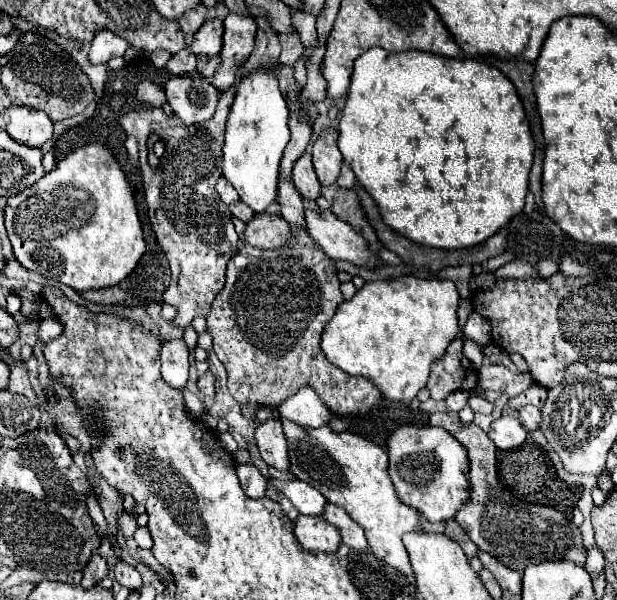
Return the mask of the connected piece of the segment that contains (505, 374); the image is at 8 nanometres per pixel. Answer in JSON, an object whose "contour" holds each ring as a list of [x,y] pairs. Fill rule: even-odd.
{"contour":[[[483,366],[479,368],[479,388],[483,390],[503,390],[509,398],[523,392],[527,386],[533,384],[533,378],[529,372],[515,374],[505,366]]]}

